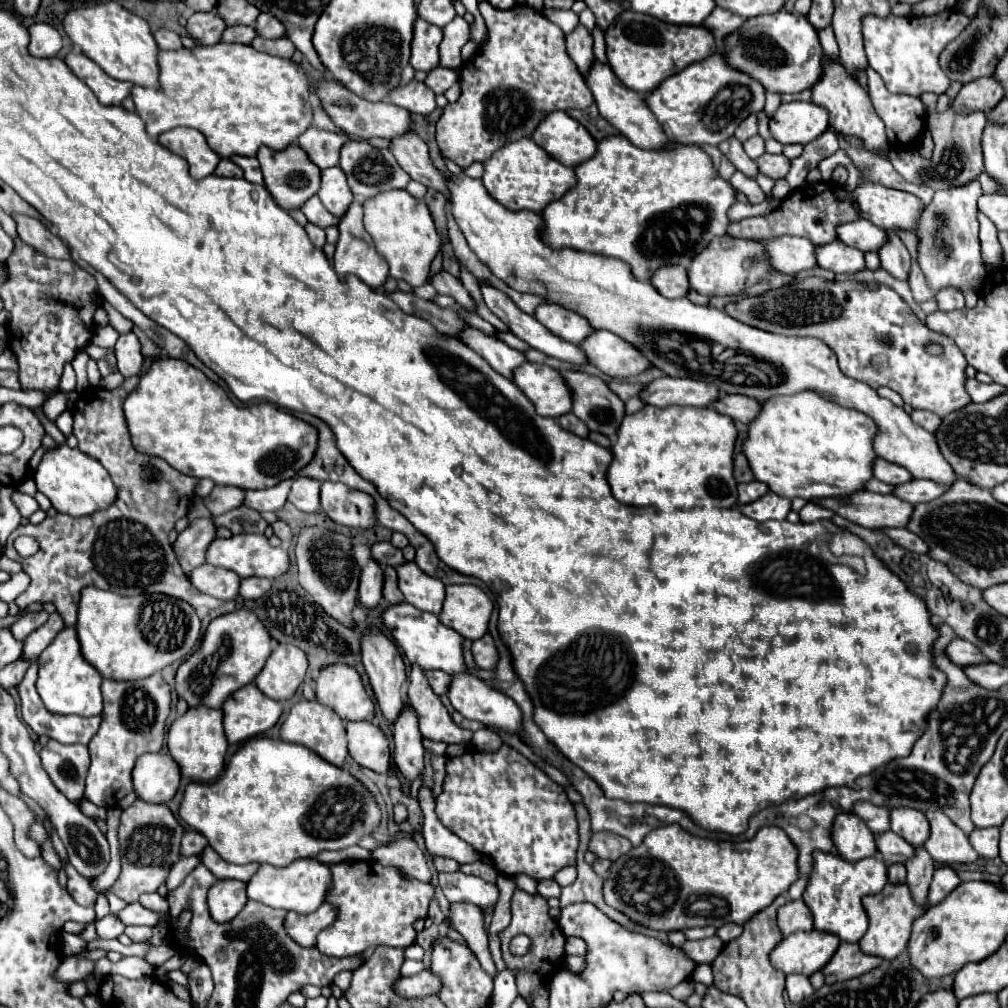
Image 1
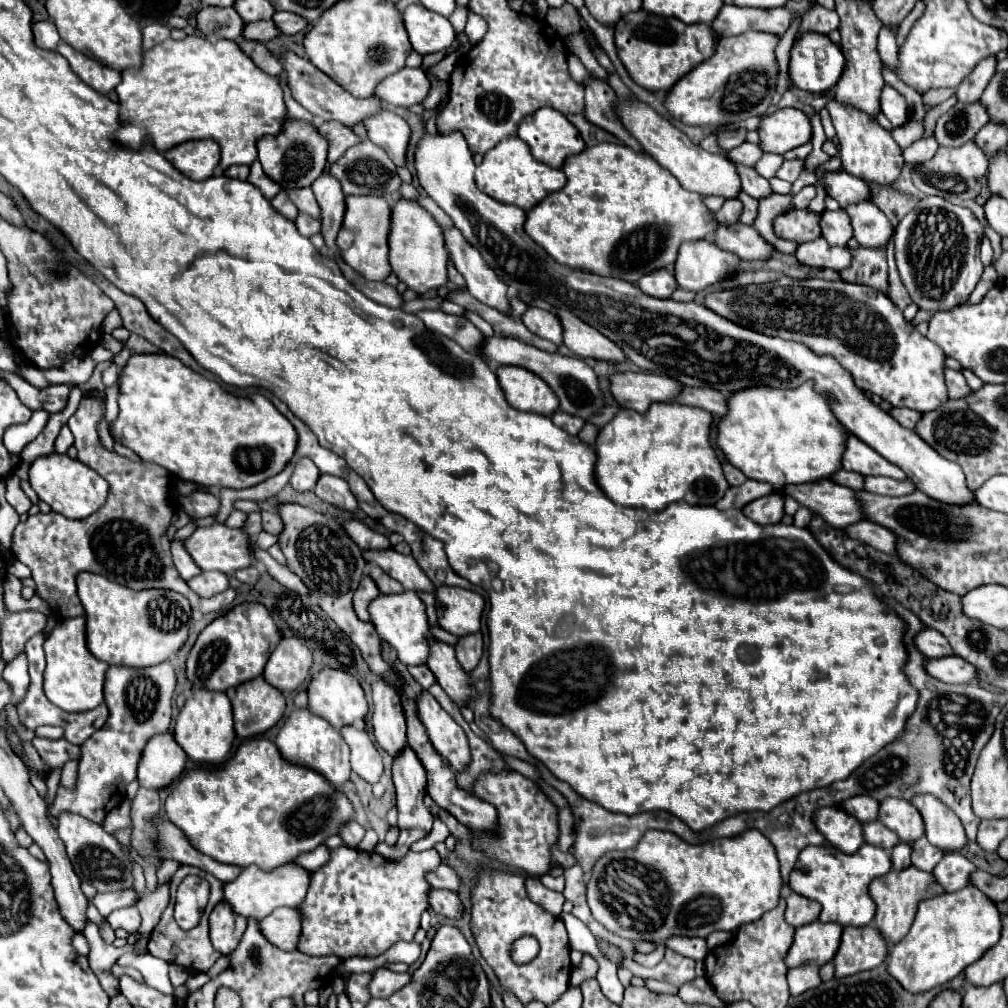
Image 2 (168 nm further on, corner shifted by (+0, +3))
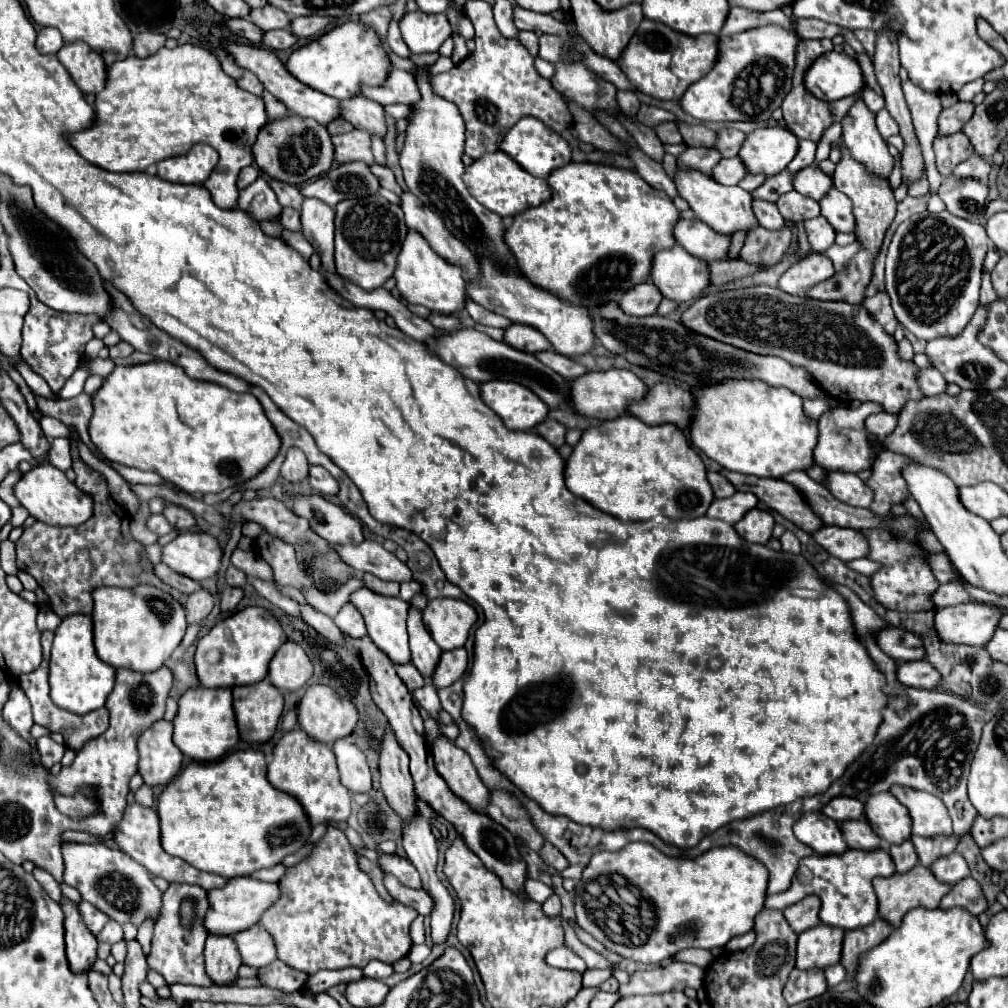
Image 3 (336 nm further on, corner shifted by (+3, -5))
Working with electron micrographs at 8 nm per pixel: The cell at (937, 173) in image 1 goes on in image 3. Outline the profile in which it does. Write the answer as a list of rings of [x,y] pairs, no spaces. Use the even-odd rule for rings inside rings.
[[[955,174],[943,178],[939,186],[939,198],[945,202],[947,210],[953,216],[975,220],[983,224],[987,184],[977,178],[957,178]]]

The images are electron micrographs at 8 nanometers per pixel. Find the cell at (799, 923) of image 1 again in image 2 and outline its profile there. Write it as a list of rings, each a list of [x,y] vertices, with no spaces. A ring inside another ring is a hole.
[[[792,892],[786,898],[786,922],[792,924],[794,928],[818,920],[818,914],[820,914],[820,904],[818,902],[810,900],[810,898],[804,898],[796,892]]]

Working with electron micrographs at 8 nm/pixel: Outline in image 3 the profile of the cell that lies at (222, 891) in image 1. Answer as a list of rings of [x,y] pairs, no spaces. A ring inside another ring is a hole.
[[[209,934],[205,944],[205,966],[207,974],[213,978],[215,984],[227,986],[237,978],[237,970],[241,966],[239,948],[233,936],[219,936]]]

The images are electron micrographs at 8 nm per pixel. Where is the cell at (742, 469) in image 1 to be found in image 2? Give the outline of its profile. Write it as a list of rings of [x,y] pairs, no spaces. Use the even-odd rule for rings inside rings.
[[[728,462],[722,464],[722,470],[724,470],[724,476],[726,476],[726,480],[728,480],[730,486],[738,486],[738,484],[746,482],[746,476],[738,468],[734,468],[732,464],[728,464]]]

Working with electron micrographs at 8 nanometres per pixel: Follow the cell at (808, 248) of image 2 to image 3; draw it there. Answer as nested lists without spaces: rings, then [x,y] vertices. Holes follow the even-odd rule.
[[[811,252],[797,264],[793,264],[779,280],[779,288],[783,292],[795,294],[795,296],[805,296],[805,290],[811,288],[813,284],[819,284],[827,278],[835,276],[835,268],[831,266],[831,260],[823,254]]]

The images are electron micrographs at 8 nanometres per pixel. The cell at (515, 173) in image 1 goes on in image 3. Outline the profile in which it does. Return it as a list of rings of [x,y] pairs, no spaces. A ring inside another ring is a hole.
[[[497,150],[493,154],[487,154],[487,156],[481,156],[479,160],[475,160],[465,170],[463,182],[473,198],[477,198],[485,208],[489,208],[491,212],[495,212],[503,218],[513,218],[515,214],[521,214],[527,208],[533,208],[551,198],[551,188],[549,188],[547,180],[531,176],[503,150]]]

